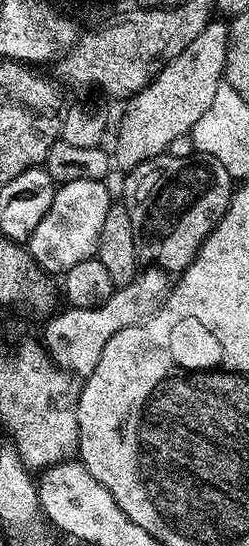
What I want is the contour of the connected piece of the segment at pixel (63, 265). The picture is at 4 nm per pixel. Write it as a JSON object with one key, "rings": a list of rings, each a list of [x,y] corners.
{"rings":[[[86,180],[56,187],[53,206],[49,206],[49,214],[41,218],[29,241],[29,255],[44,273],[62,274],[77,266],[77,262],[85,262],[95,256],[105,214],[109,214],[109,206],[113,203],[107,186],[102,180]]]}

